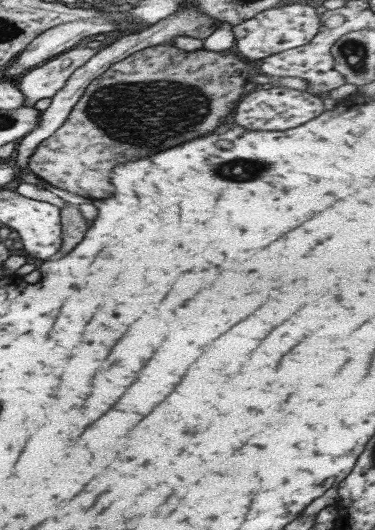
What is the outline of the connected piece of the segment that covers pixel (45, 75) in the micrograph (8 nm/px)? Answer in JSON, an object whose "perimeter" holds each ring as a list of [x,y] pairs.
{"perimeter":[[[108,38],[95,48],[71,48],[29,69],[17,85],[25,97],[23,105],[31,107],[39,99],[52,99],[75,69],[84,65],[91,55],[111,43],[112,41]]]}

